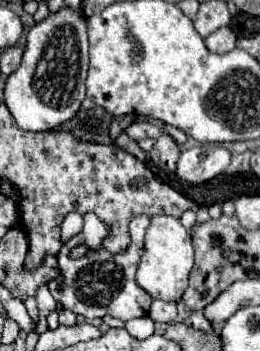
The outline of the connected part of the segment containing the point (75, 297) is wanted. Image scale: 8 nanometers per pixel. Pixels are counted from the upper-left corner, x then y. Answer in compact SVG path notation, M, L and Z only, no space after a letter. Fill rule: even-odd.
M85 213L83 219L85 219L83 231L77 237L73 237L71 241L67 241L57 255L63 281L57 283L57 287L55 287L55 293L53 293L55 301L59 303L59 307L73 311L75 315L79 315L87 321L95 321L105 315L111 315L111 317L117 317L123 321L129 321L133 317L145 317L151 307L151 297L147 291L143 291L135 283L135 271L137 271L137 263L143 255L143 235L149 227L149 217L137 215L131 219L131 223L129 223L131 243L123 253L111 253L103 247L103 241L111 235L111 227L107 223L103 223L95 213ZM77 245L87 245L89 253L85 257L73 259L73 257L69 257L69 251Z

